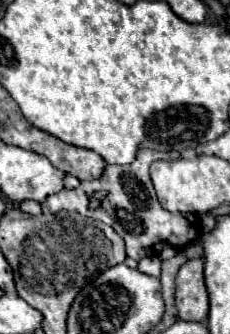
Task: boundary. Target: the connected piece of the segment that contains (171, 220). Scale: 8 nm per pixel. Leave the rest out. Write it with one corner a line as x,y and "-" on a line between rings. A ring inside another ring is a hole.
139,149
137,151
137,159
129,165
107,165
103,175
99,179
93,181
81,181
81,185
77,189
63,189
59,193
49,195
41,207
43,213
55,213
61,209
67,211
79,211
81,215
99,219
107,225
111,225
123,239
125,239
125,247
127,247
127,255
133,257
135,261
143,259
143,257
153,257
159,253
159,247
163,243
183,249
189,243
193,243
199,237
199,229
193,227
181,213
171,213
165,211
155,195
155,189
151,187
151,179
149,179
149,165
151,161
157,159
177,159
179,153
177,151
153,151
153,149
-
103,191
105,197
101,199
97,209
89,209
89,201
91,197

